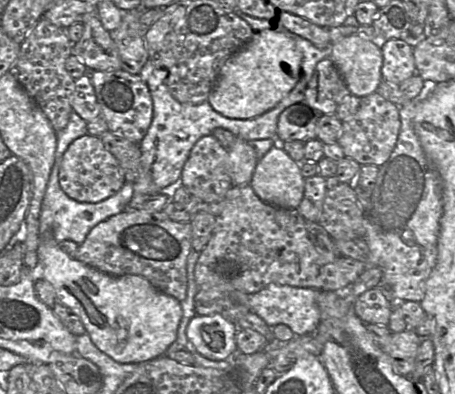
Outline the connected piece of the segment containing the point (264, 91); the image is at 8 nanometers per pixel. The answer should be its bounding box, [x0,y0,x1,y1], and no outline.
[207,29,302,119]

